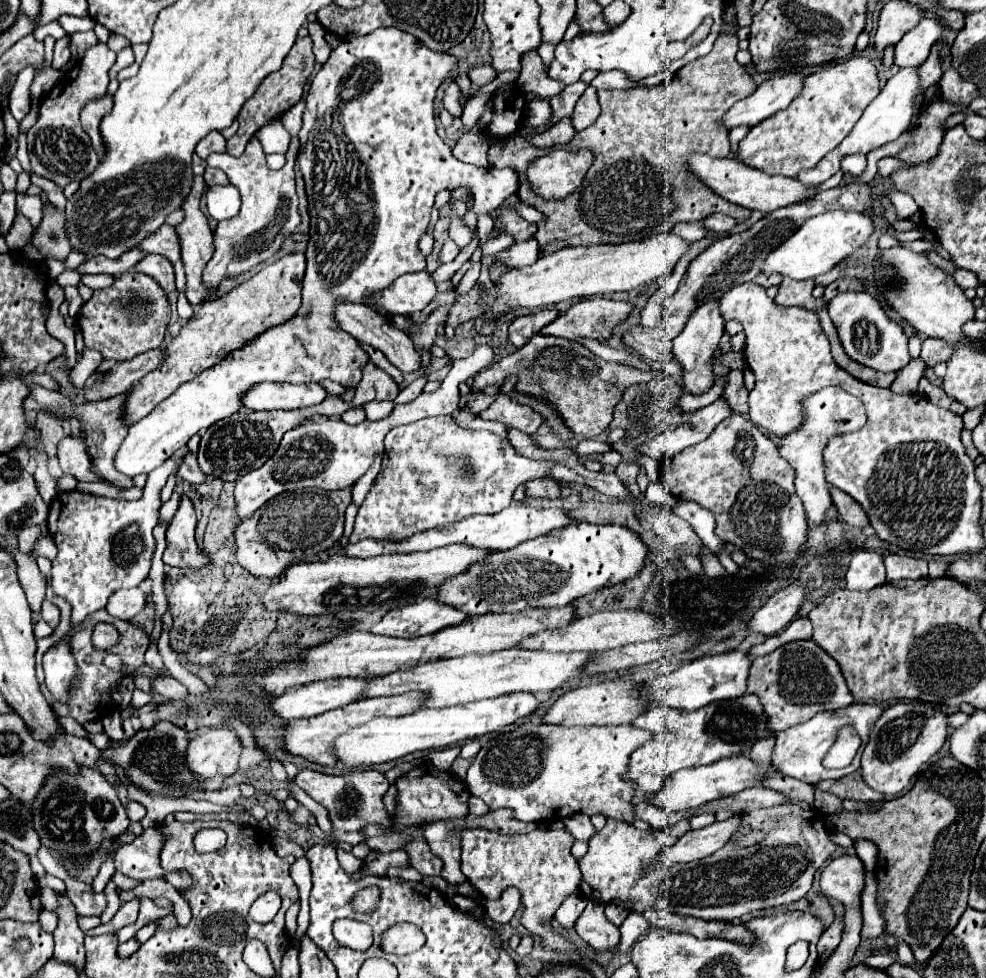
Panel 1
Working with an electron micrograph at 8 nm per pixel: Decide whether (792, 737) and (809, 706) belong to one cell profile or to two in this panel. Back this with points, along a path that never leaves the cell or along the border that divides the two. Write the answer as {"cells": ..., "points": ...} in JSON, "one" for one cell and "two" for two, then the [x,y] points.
{"cells":"two","points":[[773,733],[784,731],[804,721],[808,721],[808,719],[815,717],[816,713],[837,711],[849,705]]}

